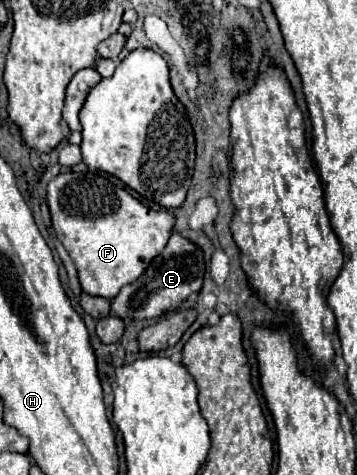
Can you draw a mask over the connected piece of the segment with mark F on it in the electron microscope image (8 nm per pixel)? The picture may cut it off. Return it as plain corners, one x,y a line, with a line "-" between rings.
58,174
46,188
46,204
56,238
78,270
82,292
110,300
124,284
142,276
146,266
162,252
174,226
170,212
148,210
116,178
106,174

